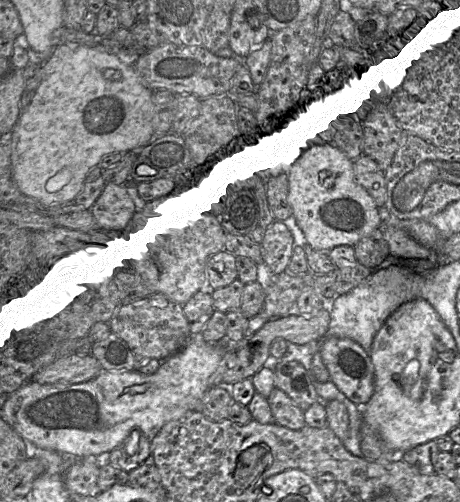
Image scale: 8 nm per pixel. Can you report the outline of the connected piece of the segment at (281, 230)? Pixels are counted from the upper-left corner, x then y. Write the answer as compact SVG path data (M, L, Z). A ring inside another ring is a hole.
M275 220L267 226L261 242L262 259L274 274L287 270L294 247L291 232L283 221Z

